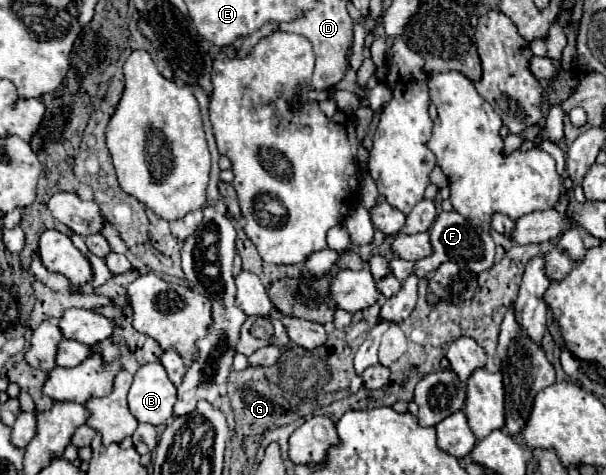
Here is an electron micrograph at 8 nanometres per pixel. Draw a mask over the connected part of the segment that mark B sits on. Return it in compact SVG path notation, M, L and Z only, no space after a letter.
M150 362L138 368L128 392L128 408L138 422L152 426L166 424L172 418L176 404L176 386L168 380L160 362Z

